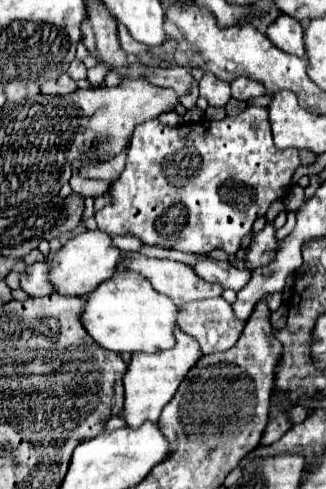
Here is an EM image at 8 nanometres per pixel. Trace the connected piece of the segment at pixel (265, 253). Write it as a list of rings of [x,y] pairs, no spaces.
[[[268,222],[264,226],[264,230],[254,236],[254,242],[250,244],[250,250],[248,250],[246,258],[244,258],[246,268],[254,270],[258,266],[270,264],[274,260],[274,256],[276,256],[276,250],[278,250],[276,228],[274,228],[274,222]]]

